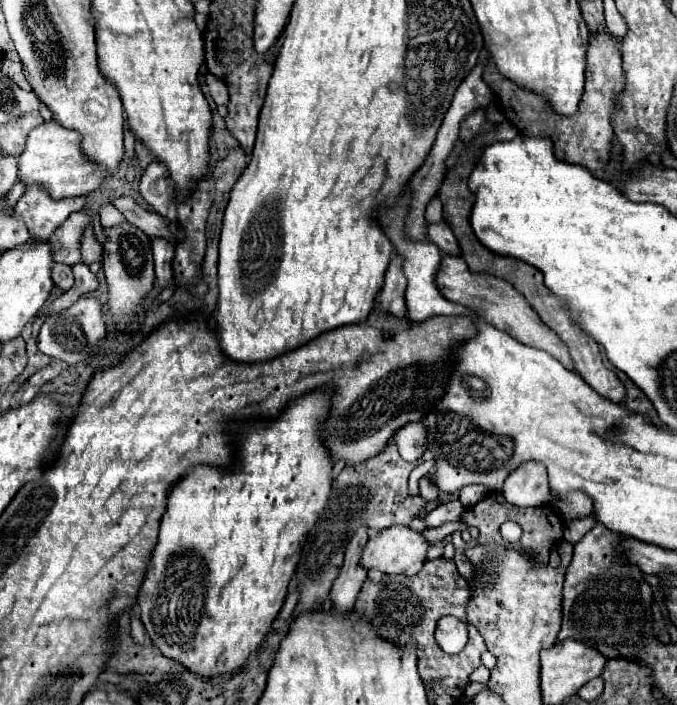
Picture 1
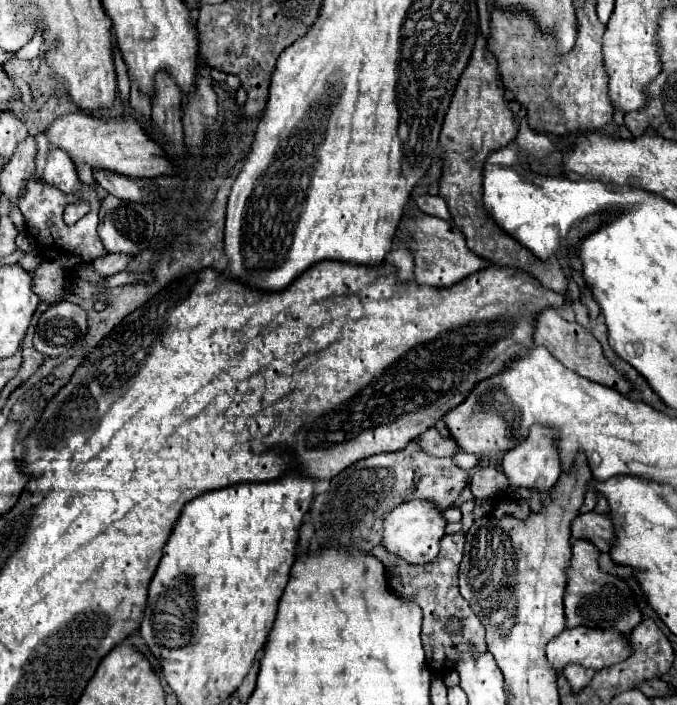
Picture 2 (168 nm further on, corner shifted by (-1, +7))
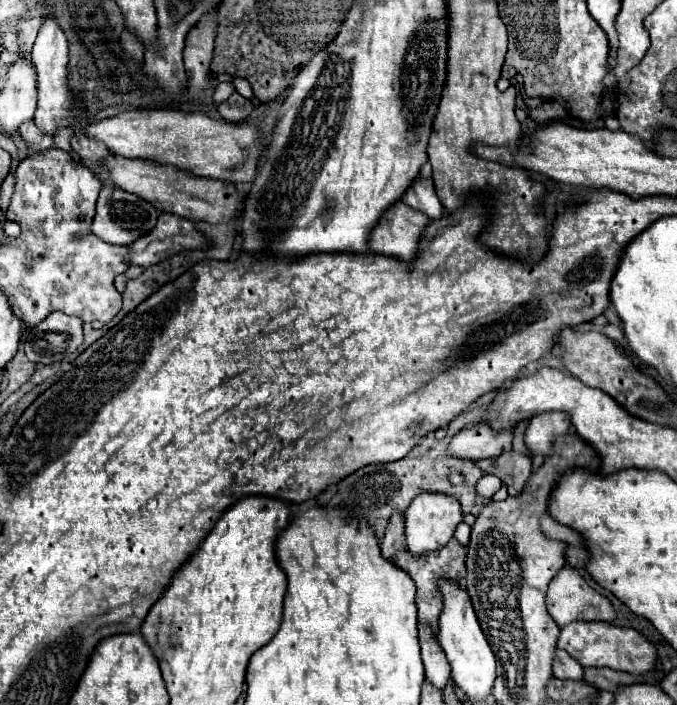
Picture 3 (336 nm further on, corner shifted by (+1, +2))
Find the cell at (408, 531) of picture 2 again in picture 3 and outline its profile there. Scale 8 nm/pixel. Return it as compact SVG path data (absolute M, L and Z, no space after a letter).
M420 493L412 505L406 509L406 545L408 551L414 555L422 555L428 551L436 551L448 543L448 539L454 535L456 525L462 521L464 513L456 497L452 495L440 495L440 493Z

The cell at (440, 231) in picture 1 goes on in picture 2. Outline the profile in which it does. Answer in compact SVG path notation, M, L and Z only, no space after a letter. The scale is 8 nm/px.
M420 196L418 200L418 208L424 212L424 214L430 214L430 216L436 216L440 220L450 220L450 212L446 208L446 202L440 198L440 196Z

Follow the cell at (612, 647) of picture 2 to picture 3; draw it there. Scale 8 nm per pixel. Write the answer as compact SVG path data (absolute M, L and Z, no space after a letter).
M574 621L562 629L558 647L568 651L582 667L610 667L632 675L648 675L658 665L656 647L632 627L618 627L612 623L584 623Z

